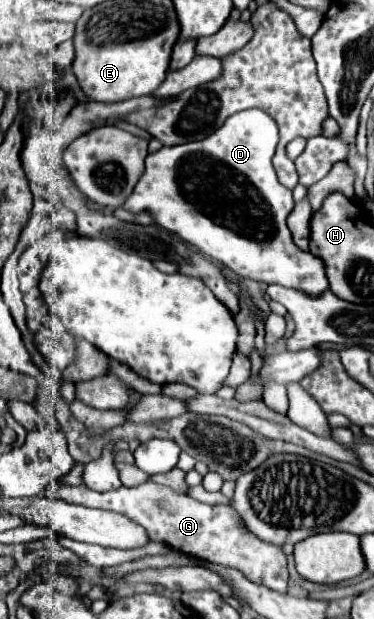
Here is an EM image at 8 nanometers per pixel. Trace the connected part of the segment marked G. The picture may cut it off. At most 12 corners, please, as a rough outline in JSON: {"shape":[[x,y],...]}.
{"shape":[[145,482],[47,496],[125,514],[151,540],[287,592],[285,554],[231,506]]}

